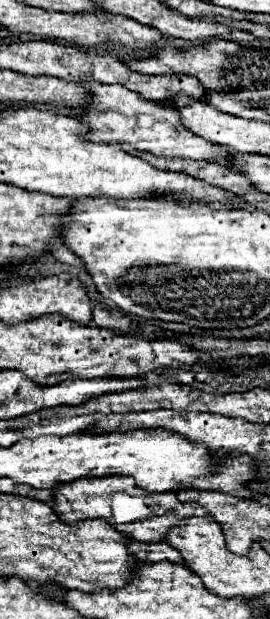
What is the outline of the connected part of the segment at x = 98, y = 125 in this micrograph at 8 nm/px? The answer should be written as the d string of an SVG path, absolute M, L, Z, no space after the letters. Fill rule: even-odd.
M89 81L89 91L93 95L93 103L89 111L81 113L81 121L89 127L89 141L113 143L113 145L131 145L141 153L151 153L155 157L181 157L181 159L203 159L221 163L231 167L227 147L207 143L193 131L189 131L181 123L181 115L173 103L167 101L147 101L141 95L121 87L121 85L101 85L97 81Z

